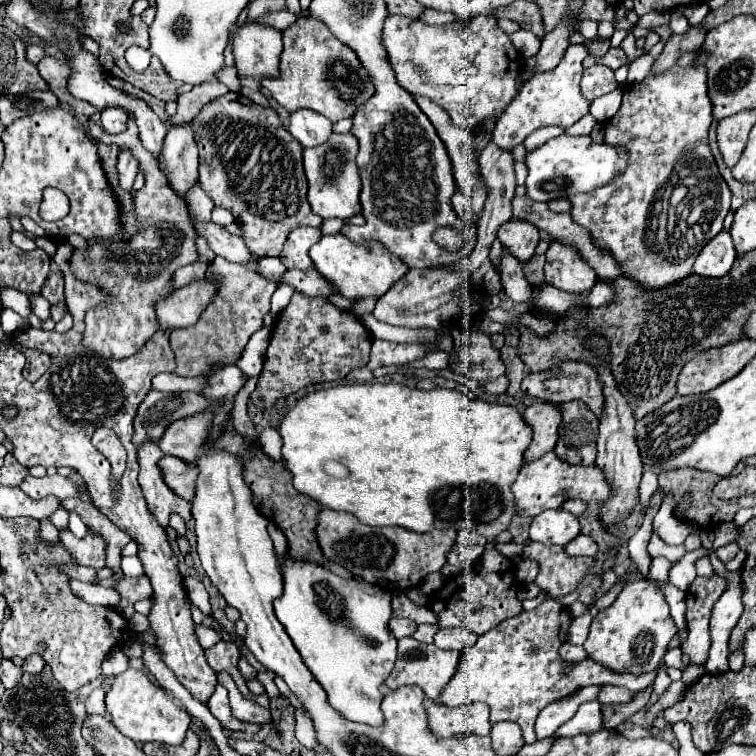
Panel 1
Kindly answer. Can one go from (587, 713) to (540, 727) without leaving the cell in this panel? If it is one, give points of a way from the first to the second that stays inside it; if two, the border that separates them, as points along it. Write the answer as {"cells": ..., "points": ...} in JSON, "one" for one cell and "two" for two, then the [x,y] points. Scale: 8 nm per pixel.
{"cells":"two","points":[[552,736],[563,723],[566,723],[575,715],[581,703],[597,700]]}

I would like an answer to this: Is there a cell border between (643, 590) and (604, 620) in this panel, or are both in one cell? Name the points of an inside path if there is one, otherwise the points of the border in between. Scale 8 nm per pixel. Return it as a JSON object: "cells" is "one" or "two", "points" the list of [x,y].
{"cells":"one","points":[[647,605],[634,617]]}

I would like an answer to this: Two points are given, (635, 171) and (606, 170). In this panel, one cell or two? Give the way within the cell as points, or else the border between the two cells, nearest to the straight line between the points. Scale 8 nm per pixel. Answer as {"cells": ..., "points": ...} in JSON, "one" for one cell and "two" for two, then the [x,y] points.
{"cells":"two","points":[[567,198],[576,196],[579,193],[593,192],[593,189],[608,185],[620,172],[625,170],[625,167],[628,165],[626,149],[604,142]]}

